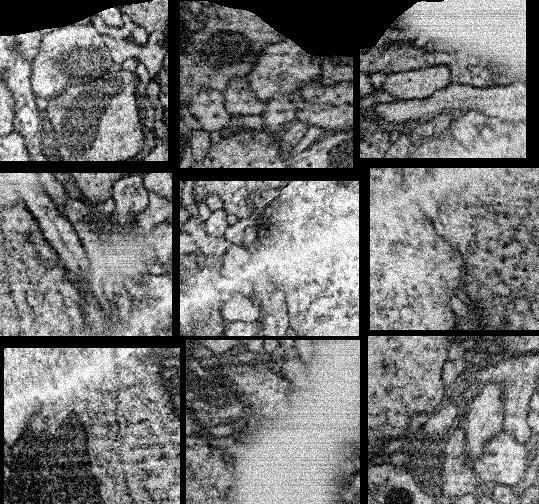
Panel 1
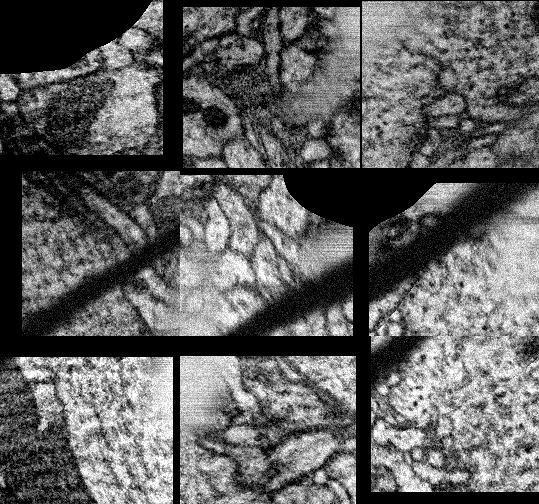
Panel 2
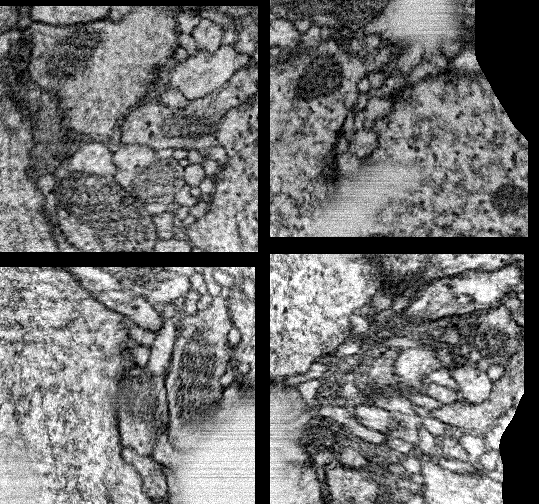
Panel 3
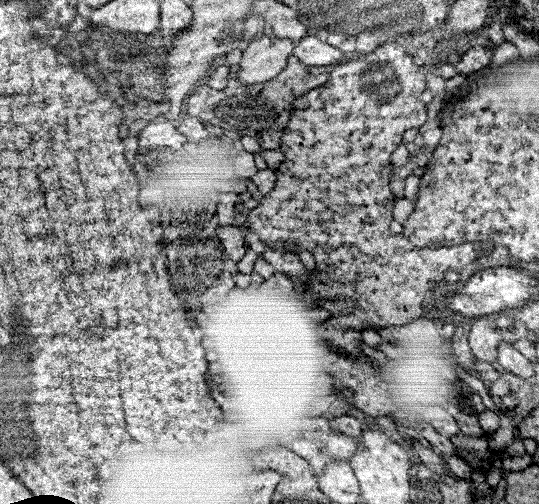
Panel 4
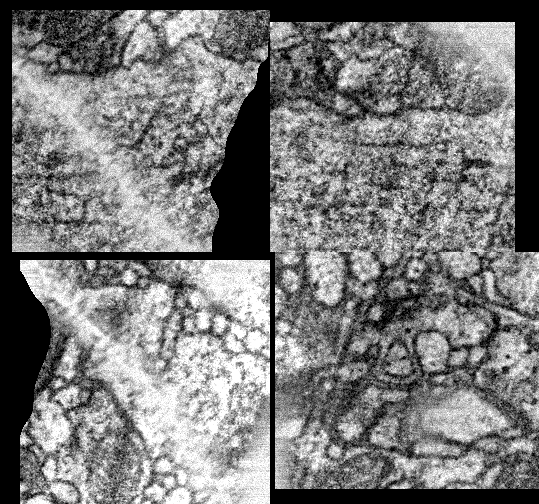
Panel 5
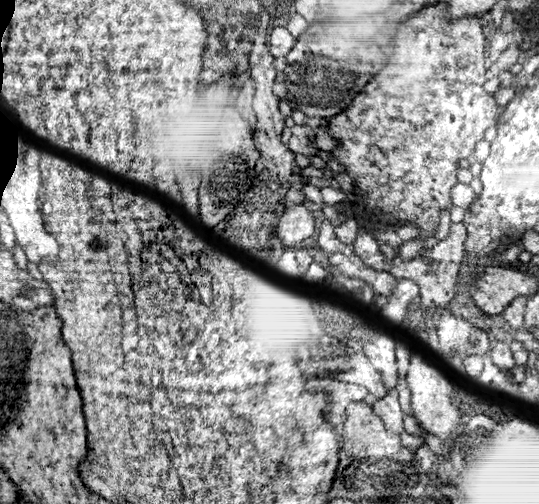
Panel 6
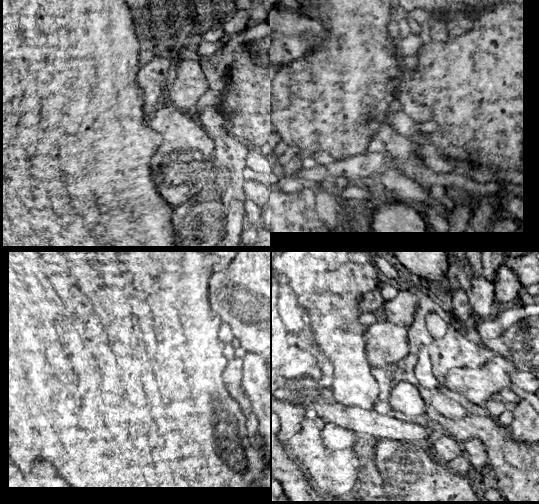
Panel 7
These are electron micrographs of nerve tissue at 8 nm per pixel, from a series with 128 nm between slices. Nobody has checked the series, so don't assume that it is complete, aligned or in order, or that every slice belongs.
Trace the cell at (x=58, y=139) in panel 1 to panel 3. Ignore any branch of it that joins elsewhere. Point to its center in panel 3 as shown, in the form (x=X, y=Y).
(x=102, y=69)

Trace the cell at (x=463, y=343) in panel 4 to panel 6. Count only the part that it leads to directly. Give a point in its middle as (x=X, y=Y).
(x=514, y=316)

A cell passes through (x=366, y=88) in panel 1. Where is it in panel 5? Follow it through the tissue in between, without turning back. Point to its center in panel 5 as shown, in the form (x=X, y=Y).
(x=70, y=397)

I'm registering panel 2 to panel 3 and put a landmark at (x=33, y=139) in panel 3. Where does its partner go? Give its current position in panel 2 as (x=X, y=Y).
(x=117, y=182)

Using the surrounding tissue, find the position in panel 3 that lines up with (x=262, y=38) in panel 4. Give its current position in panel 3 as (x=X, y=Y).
(x=219, y=42)

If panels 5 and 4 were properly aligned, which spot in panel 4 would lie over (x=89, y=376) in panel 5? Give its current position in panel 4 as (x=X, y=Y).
(x=333, y=60)

